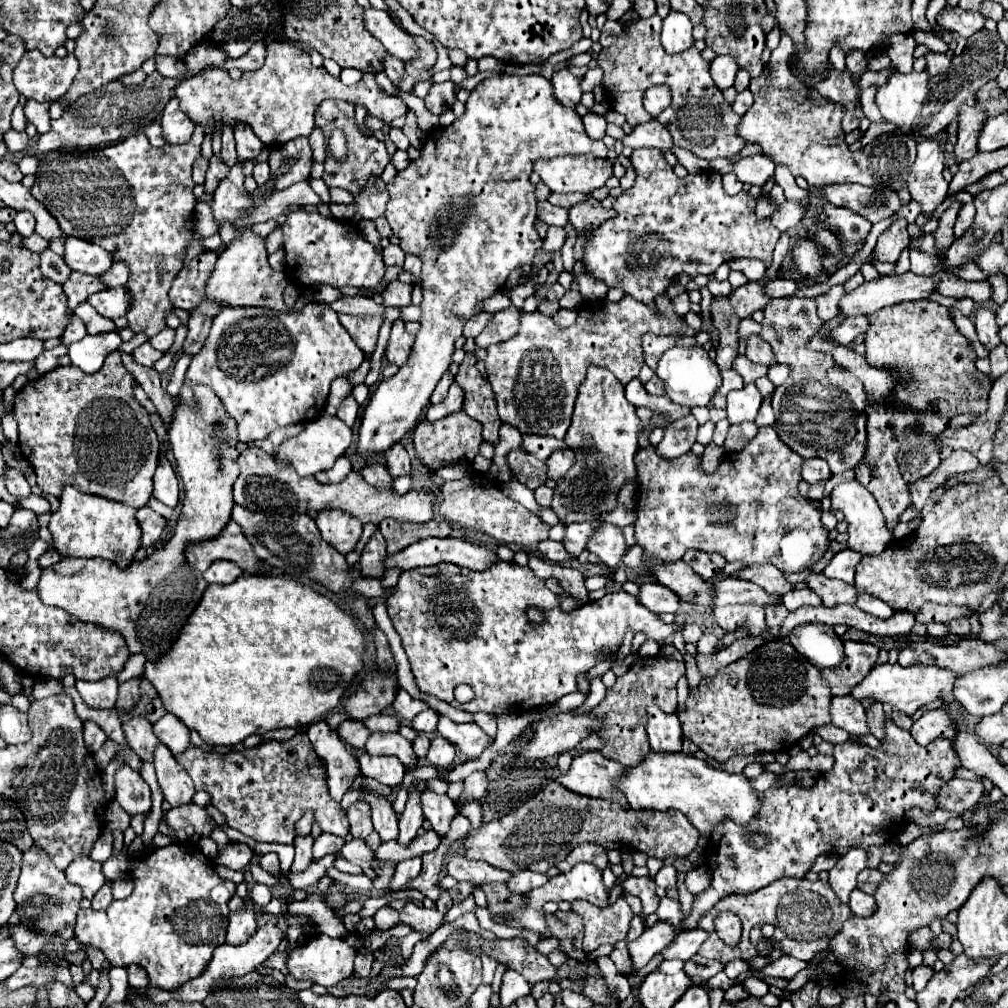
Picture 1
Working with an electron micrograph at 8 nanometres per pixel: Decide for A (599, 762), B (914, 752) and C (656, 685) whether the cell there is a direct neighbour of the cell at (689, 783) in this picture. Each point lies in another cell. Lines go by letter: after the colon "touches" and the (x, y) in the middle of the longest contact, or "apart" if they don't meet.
A: touches (621, 789)
B: touches (738, 824)
C: touches (641, 761)

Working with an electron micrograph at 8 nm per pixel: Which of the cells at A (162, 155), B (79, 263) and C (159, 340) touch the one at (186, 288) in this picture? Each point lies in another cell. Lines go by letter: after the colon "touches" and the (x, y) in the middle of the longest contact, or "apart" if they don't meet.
A: touches (170, 288)
B: apart
C: apart

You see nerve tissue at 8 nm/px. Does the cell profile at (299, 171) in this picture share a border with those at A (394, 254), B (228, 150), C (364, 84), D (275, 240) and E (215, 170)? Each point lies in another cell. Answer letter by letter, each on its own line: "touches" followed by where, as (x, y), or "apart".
A: apart
B: apart
C: touches (289, 141)
D: apart
E: apart

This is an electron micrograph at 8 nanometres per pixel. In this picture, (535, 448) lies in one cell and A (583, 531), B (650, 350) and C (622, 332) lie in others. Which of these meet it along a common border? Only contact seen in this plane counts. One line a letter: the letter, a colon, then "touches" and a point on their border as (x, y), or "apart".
A: apart
B: apart
C: touches (543, 435)

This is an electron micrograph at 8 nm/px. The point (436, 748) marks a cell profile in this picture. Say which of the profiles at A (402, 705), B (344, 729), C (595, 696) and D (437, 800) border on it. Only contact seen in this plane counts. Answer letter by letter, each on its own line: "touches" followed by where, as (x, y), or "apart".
A: apart
B: apart
C: apart
D: apart

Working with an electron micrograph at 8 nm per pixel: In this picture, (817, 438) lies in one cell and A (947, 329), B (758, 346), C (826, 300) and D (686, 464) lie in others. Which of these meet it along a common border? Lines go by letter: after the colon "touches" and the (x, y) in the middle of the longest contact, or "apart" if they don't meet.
A: touches (862, 452)
B: touches (765, 342)
C: touches (820, 316)
D: touches (785, 443)

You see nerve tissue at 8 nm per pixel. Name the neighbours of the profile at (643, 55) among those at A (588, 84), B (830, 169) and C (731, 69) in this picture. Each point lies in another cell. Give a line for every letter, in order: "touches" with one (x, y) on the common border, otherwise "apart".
A: touches (602, 73)
B: touches (737, 132)
C: touches (713, 79)

